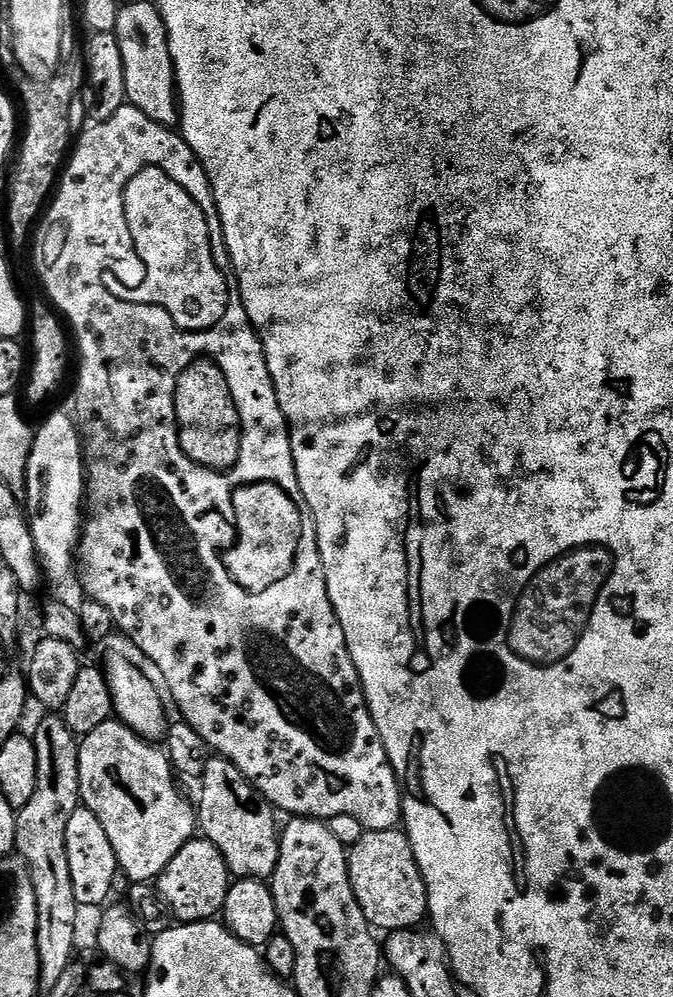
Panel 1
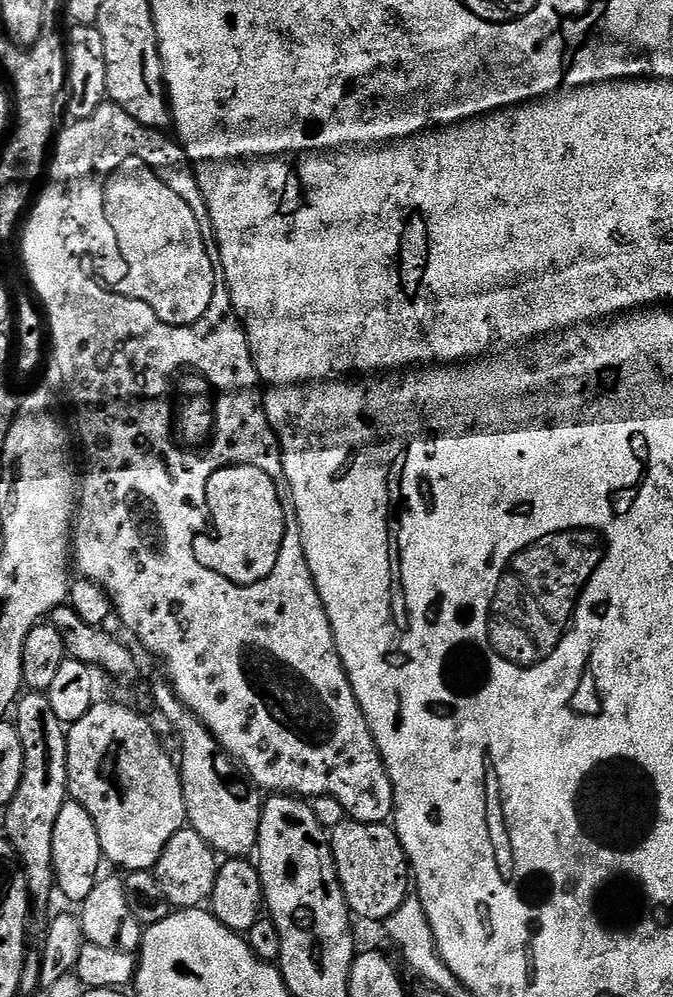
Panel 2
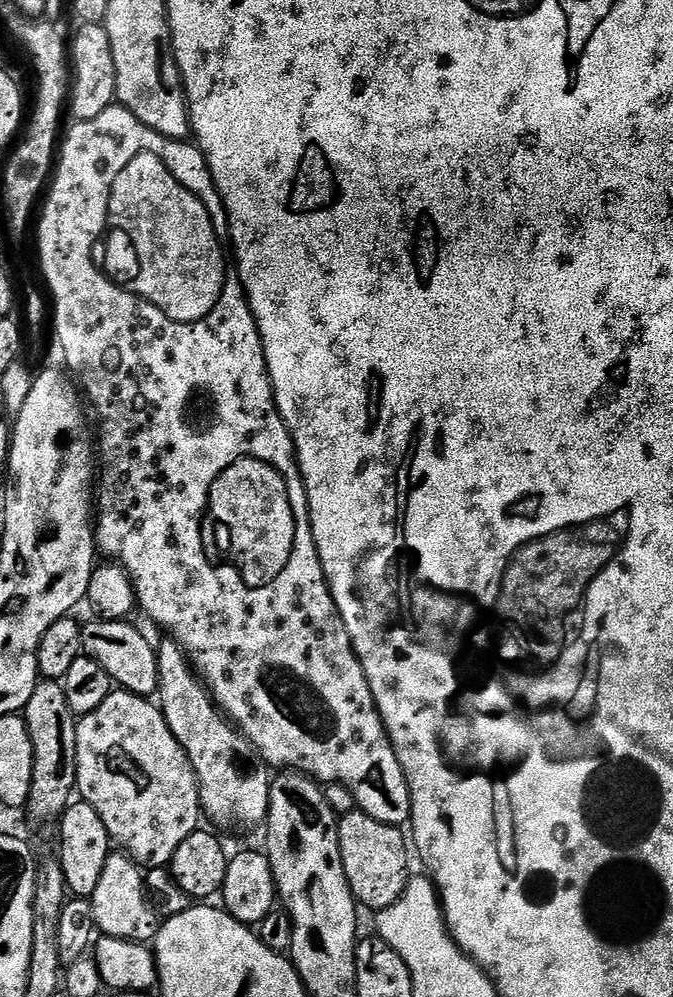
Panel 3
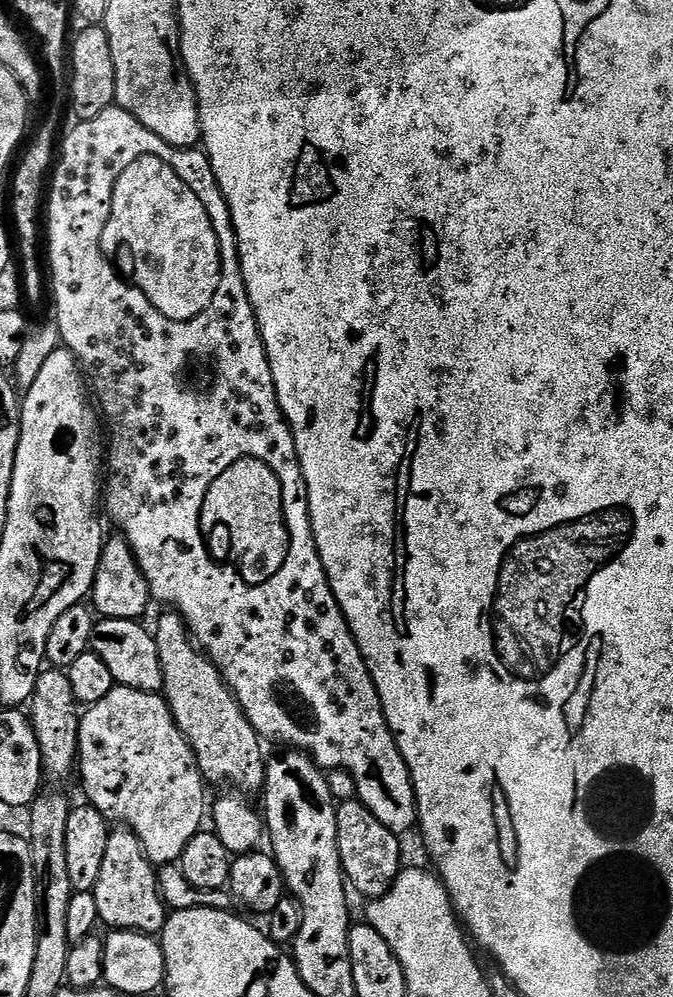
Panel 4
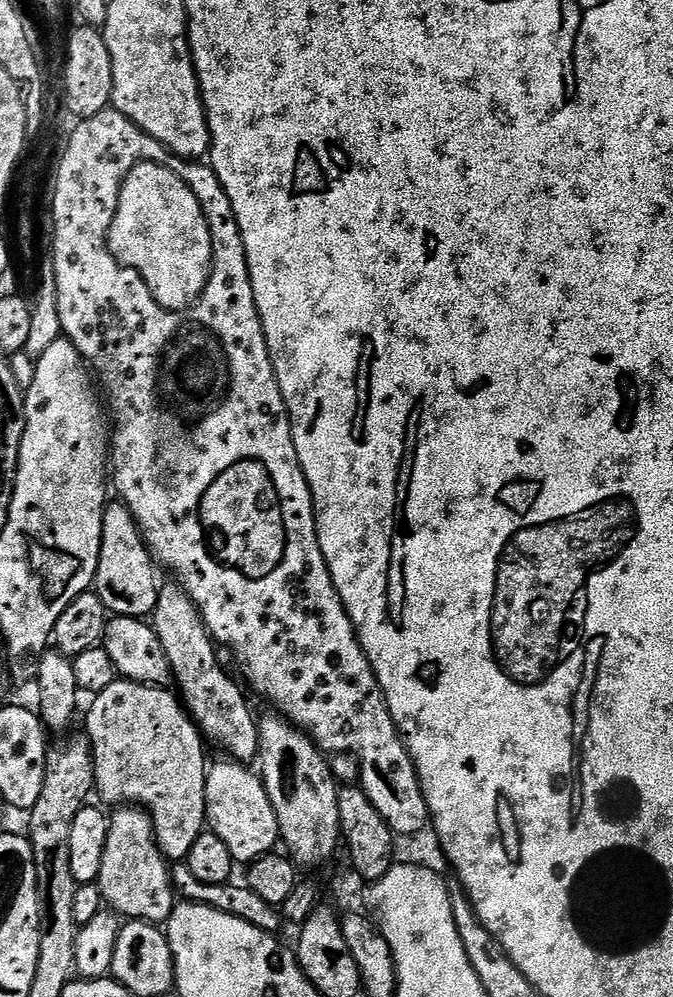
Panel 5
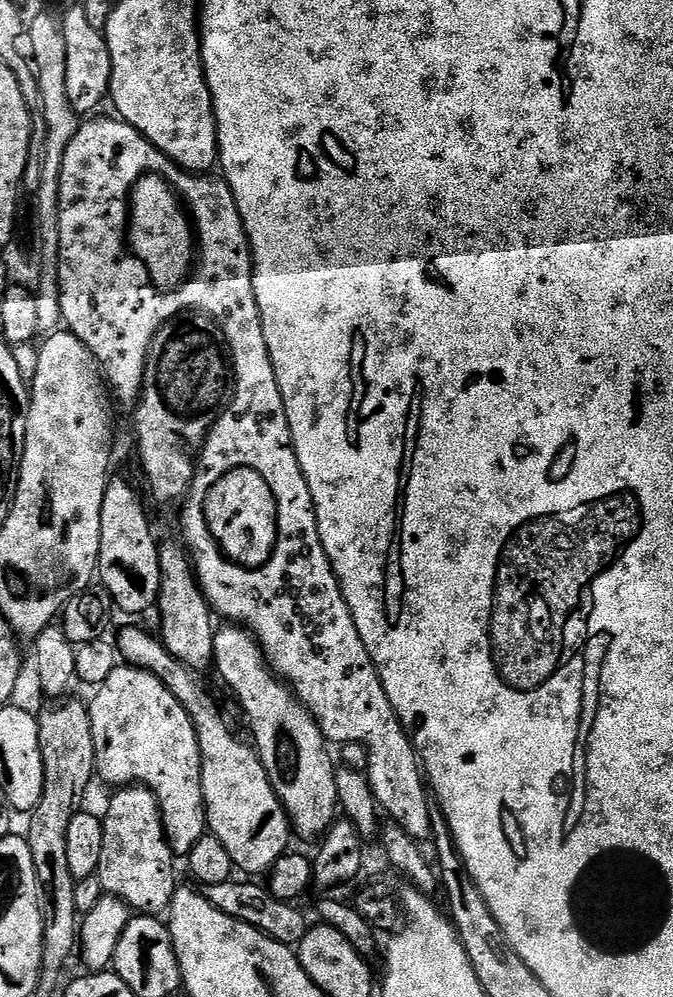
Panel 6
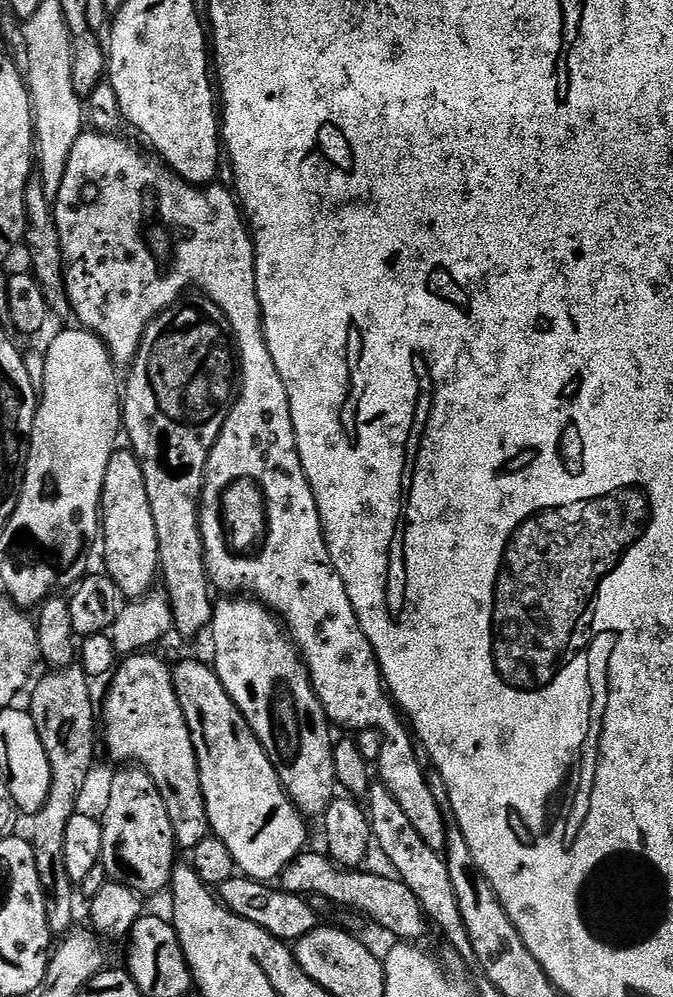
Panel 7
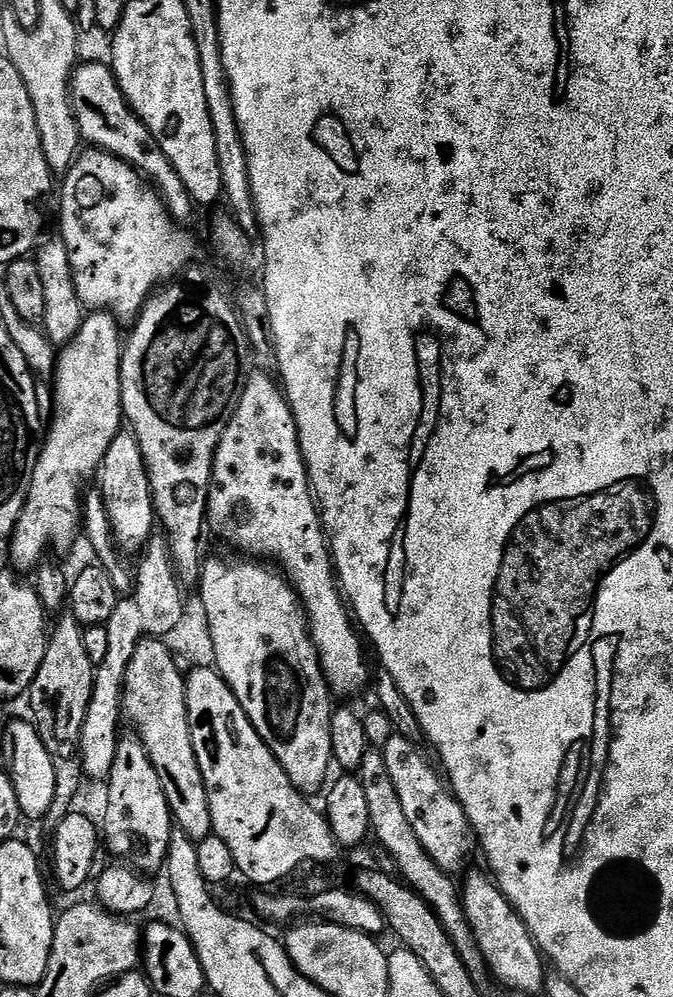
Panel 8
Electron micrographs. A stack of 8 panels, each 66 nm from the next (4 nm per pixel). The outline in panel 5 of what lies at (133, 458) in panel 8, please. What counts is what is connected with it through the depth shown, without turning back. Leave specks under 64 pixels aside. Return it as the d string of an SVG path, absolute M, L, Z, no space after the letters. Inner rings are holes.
M111 501L104 509L102 546L99 548L98 570L93 580L94 590L111 615L136 619L149 617L157 604L159 579L156 564L140 532L139 524L125 505Z

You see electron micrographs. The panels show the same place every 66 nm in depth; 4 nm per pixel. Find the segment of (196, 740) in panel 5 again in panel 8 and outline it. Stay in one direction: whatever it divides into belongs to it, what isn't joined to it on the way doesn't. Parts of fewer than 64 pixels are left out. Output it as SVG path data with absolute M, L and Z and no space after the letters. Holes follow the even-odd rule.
M145 638L140 641L138 650L134 650L134 658L130 658L130 666L126 670L124 690L122 693L122 712L133 724L140 740L146 746L154 766L160 771L164 781L166 802L172 811L175 827L186 833L193 842L213 835L210 818L210 802L206 794L206 782L202 778L202 770L198 770L198 758L194 758L194 742L190 738L190 722L186 714L186 694L184 693L185 673L174 666L173 652L167 648L163 639Z

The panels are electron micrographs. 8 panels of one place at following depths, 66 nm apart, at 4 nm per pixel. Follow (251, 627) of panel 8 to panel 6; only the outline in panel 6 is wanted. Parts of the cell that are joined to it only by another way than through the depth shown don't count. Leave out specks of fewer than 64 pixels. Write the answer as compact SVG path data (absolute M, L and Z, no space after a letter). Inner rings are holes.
M240 626L224 627L228 628L219 629L214 638L214 668L216 664L229 690L240 699L241 710L248 715L248 724L252 727L251 739L268 772L270 786L288 816L291 831L305 832L308 836L315 832L323 834L338 816L333 753L331 756L324 749L324 735L316 725L316 719L308 713L307 706L268 667L264 651L251 631Z

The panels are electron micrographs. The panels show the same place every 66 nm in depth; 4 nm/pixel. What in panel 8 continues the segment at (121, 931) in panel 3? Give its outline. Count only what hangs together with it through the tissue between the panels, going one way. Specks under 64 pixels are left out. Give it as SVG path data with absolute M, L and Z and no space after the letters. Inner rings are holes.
M121 735L114 766L106 781L108 805L104 808L102 820L102 844L117 861L131 866L141 873L152 874L165 867L168 847L174 831L172 811L166 802L164 781L154 766L146 746L139 735Z

